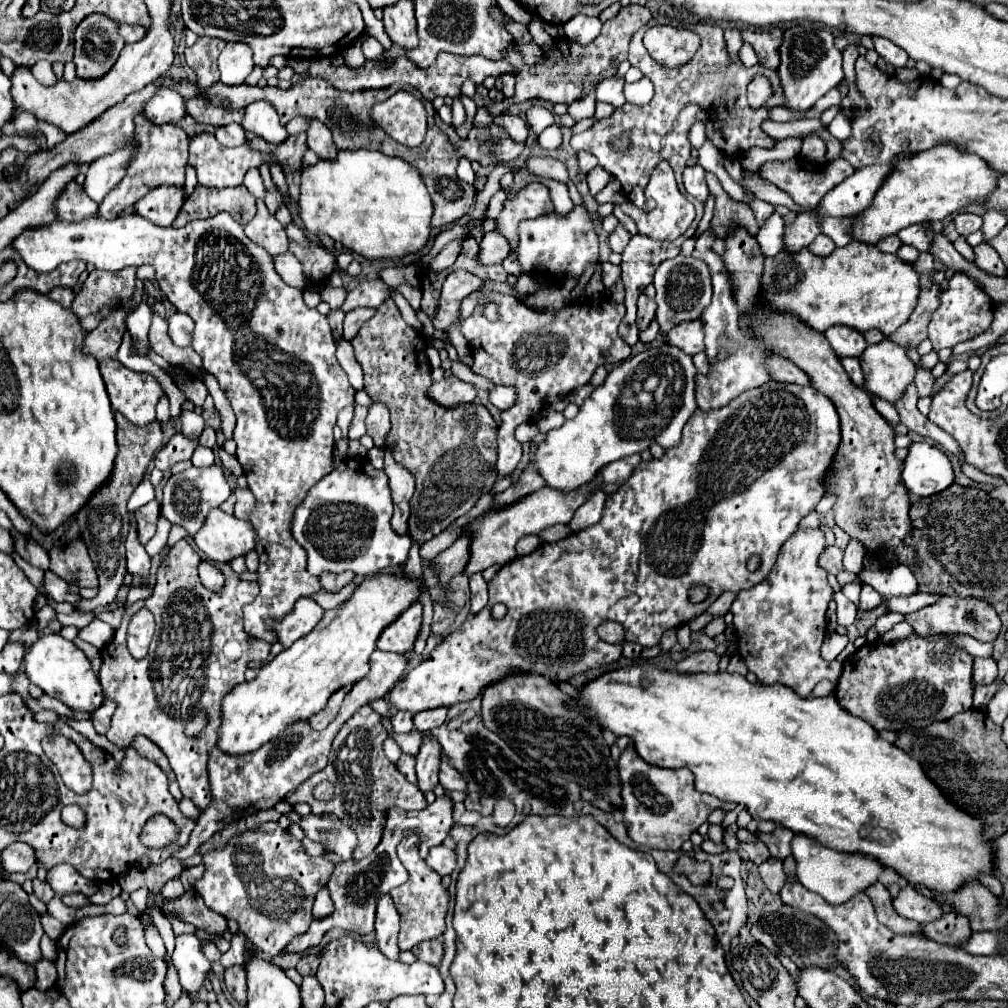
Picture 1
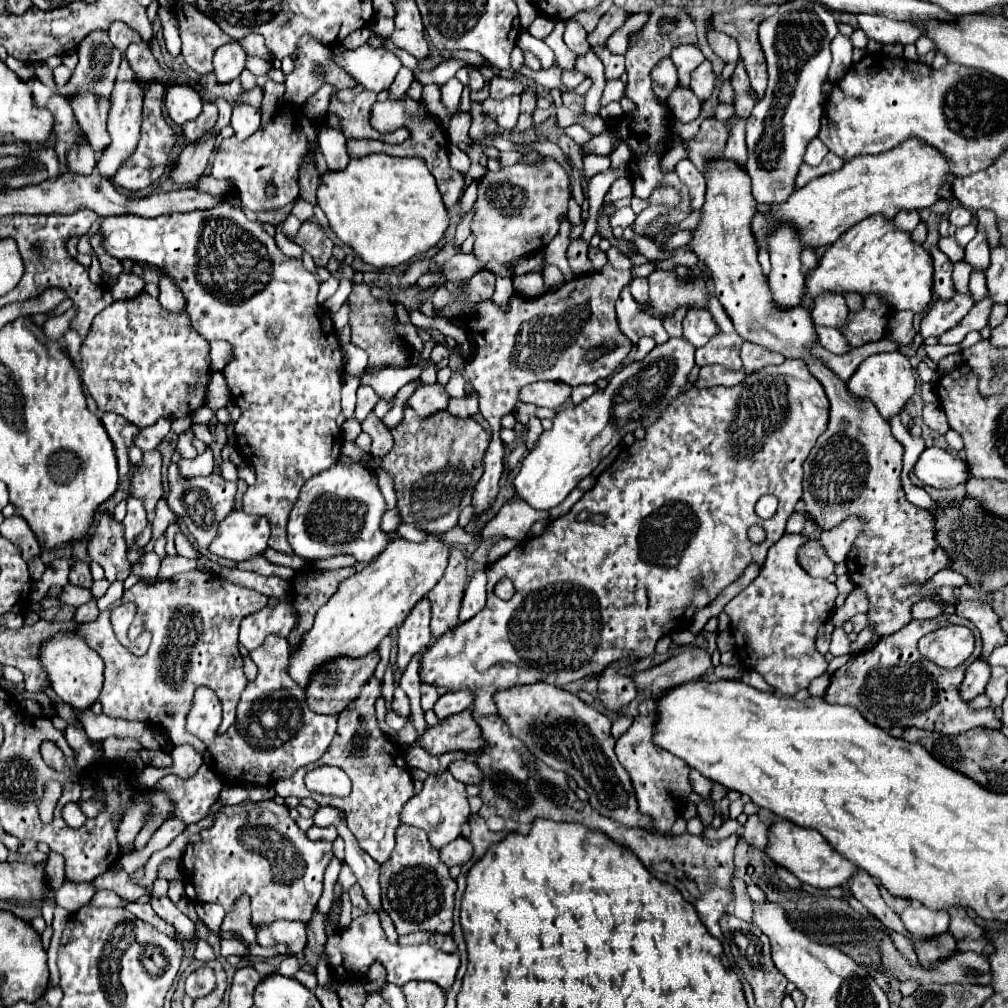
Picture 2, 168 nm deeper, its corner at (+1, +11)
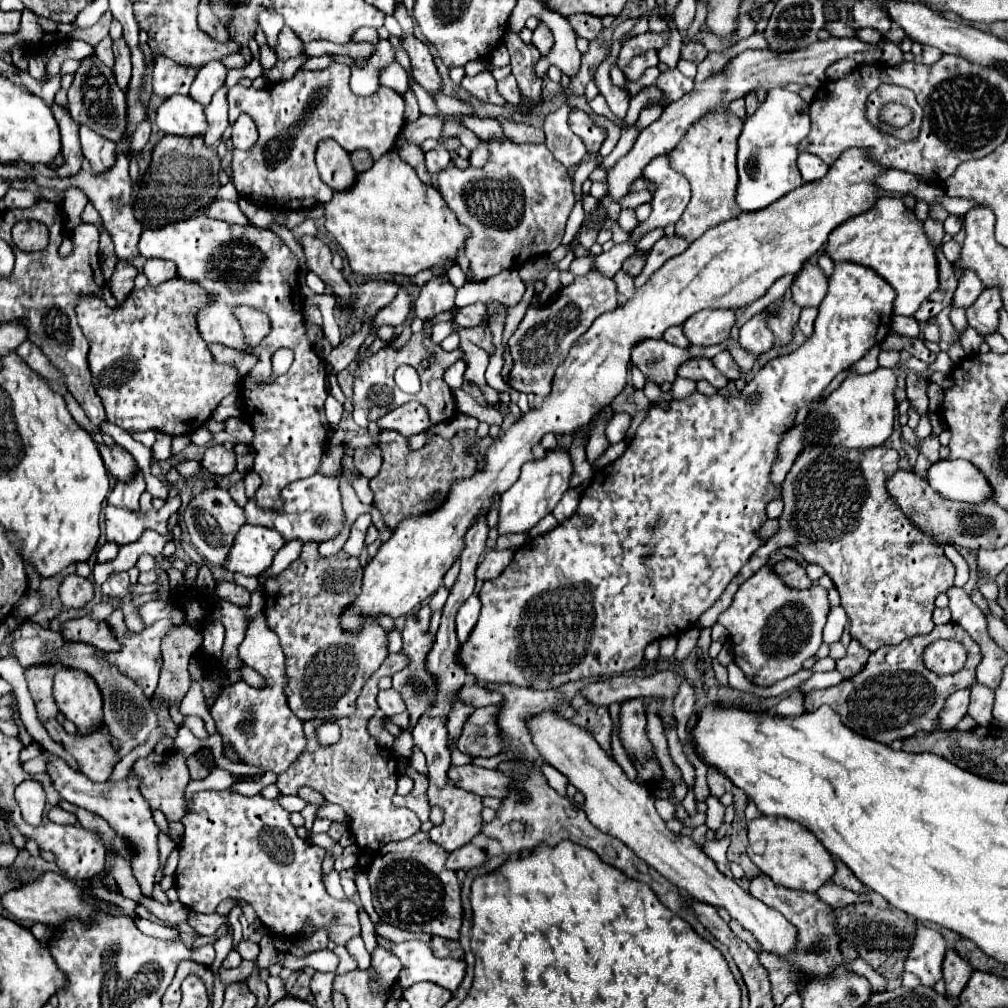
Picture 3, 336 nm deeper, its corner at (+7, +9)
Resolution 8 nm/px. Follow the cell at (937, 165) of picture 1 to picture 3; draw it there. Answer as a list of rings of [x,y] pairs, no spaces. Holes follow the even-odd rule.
[[[846,151],[818,183],[804,183],[762,211],[738,215],[708,229],[692,241],[682,255],[668,259],[636,289],[624,303],[624,315],[612,315],[610,311],[594,319],[590,329],[570,347],[564,363],[558,365],[550,395],[540,407],[532,407],[512,423],[510,429],[488,447],[484,467],[468,479],[456,479],[446,501],[436,511],[398,523],[392,537],[382,543],[374,559],[366,565],[362,593],[356,603],[344,611],[342,625],[356,633],[364,617],[378,619],[378,613],[386,613],[398,619],[432,597],[442,585],[444,573],[458,561],[466,531],[492,511],[494,495],[502,495],[516,483],[520,467],[536,461],[532,447],[538,445],[546,433],[554,433],[556,437],[574,435],[626,387],[632,347],[646,339],[662,339],[668,327],[682,325],[700,309],[746,307],[764,297],[780,277],[788,273],[796,275],[840,223],[874,205],[880,197],[878,187],[874,187],[878,173],[884,171],[866,159],[866,151]]]

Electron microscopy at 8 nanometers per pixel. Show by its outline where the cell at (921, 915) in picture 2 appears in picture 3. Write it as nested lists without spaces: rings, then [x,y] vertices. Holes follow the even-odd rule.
[[[918,923],[918,939],[906,961],[906,971],[920,977],[924,987],[934,987],[942,981],[942,961],[944,961],[946,941],[944,937],[930,927]]]

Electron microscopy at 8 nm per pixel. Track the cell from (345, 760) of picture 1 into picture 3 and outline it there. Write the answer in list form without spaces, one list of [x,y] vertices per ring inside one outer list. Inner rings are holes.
[[[402,651],[392,653],[384,659],[380,669],[362,687],[362,693],[356,699],[356,711],[348,717],[336,719],[336,723],[342,729],[342,737],[340,737],[338,745],[320,747],[318,739],[316,739],[316,727],[322,721],[318,721],[318,719],[306,721],[304,723],[304,735],[308,741],[306,749],[282,775],[278,775],[278,781],[276,781],[282,795],[296,795],[302,785],[308,785],[308,787],[316,789],[318,793],[322,793],[328,803],[340,805],[350,819],[348,827],[350,827],[352,835],[356,837],[356,845],[362,851],[378,851],[388,841],[408,839],[410,835],[414,835],[420,829],[420,821],[412,811],[400,809],[392,803],[392,797],[394,797],[396,785],[398,785],[396,755],[390,749],[388,751],[382,749],[374,741],[374,737],[370,737],[370,733],[366,731],[368,719],[378,709],[378,705],[376,705],[378,679],[384,675],[394,675],[394,673],[402,671],[406,665],[408,665],[408,657]]]

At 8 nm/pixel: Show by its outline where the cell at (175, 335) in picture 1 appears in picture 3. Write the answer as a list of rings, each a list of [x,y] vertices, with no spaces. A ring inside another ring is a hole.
[[[148,259],[144,265],[144,275],[148,277],[150,285],[160,285],[164,281],[170,281],[176,275],[176,265],[172,261]]]

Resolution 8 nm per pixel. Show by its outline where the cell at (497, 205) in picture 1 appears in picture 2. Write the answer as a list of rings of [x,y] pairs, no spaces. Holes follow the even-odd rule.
[[[470,209],[458,223],[458,229],[456,229],[456,245],[460,245],[468,235],[470,235],[470,223],[474,219],[474,209]]]

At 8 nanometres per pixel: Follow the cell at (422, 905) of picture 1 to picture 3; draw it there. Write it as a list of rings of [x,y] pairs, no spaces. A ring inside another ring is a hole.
[[[414,833],[410,839],[386,843],[368,867],[368,879],[374,895],[374,909],[382,921],[414,931],[430,933],[446,939],[458,939],[462,927],[462,901],[460,881],[454,871],[446,869],[448,851],[436,845],[428,833]]]

